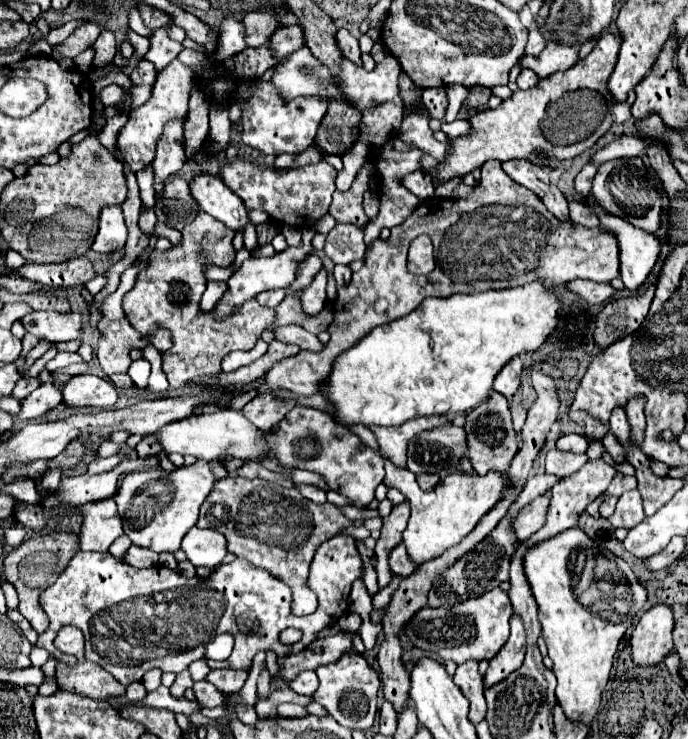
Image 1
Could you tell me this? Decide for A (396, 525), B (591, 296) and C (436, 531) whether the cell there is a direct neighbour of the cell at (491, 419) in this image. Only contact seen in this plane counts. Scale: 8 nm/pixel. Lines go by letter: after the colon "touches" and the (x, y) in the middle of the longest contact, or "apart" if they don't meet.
A: apart
B: apart
C: touches (489, 470)

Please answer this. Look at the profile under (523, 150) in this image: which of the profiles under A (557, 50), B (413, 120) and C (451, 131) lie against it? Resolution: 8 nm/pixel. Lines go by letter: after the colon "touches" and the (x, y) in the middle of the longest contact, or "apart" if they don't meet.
A: touches (559, 71)
B: touches (447, 151)
C: touches (463, 134)

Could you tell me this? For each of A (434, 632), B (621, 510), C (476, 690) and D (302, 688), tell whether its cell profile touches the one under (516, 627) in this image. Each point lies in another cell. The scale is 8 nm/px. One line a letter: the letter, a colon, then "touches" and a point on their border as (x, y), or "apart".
A: touches (505, 642)
B: apart
C: touches (482, 682)
D: apart

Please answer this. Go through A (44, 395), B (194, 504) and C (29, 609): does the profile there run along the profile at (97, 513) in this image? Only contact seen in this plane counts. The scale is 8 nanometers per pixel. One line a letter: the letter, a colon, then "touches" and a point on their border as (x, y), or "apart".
A: apart
B: touches (119, 514)
C: touches (77, 543)

